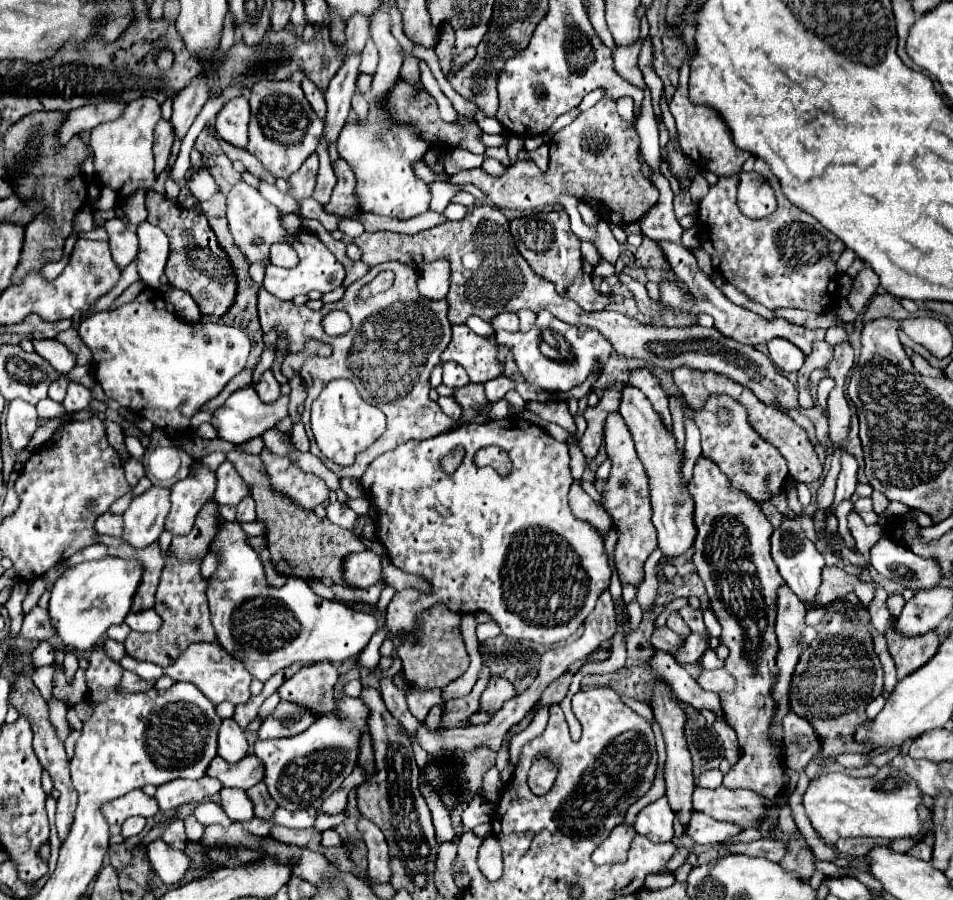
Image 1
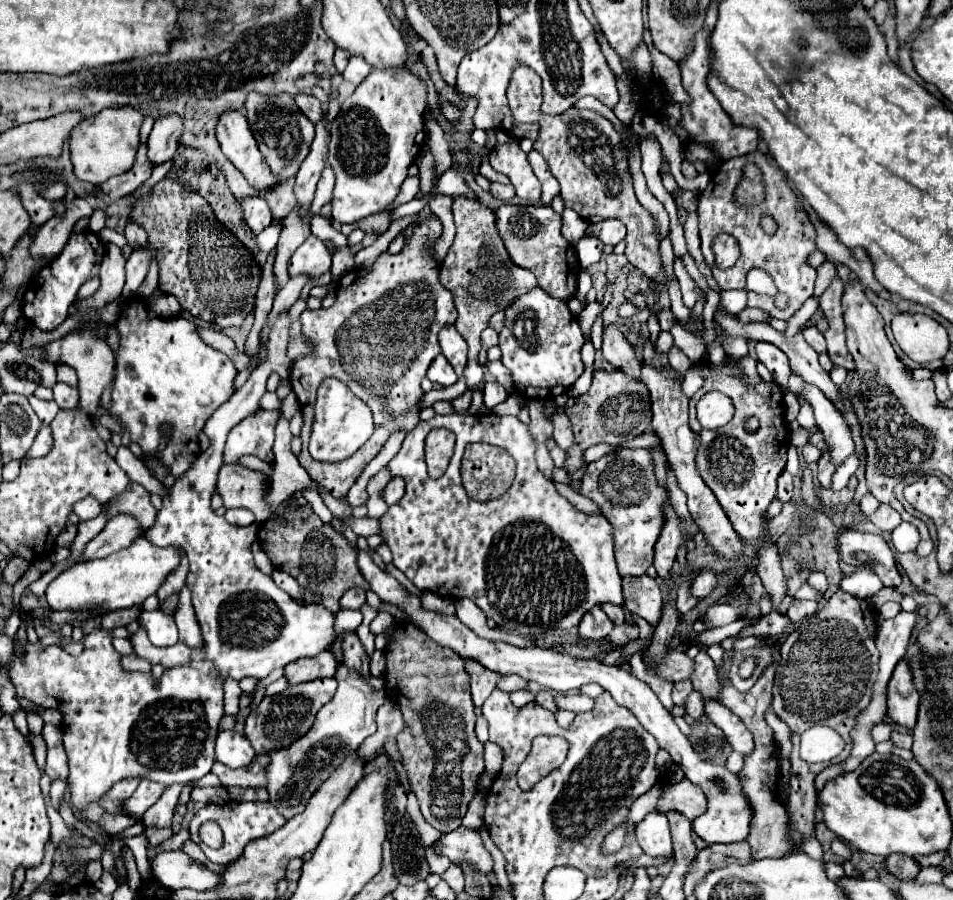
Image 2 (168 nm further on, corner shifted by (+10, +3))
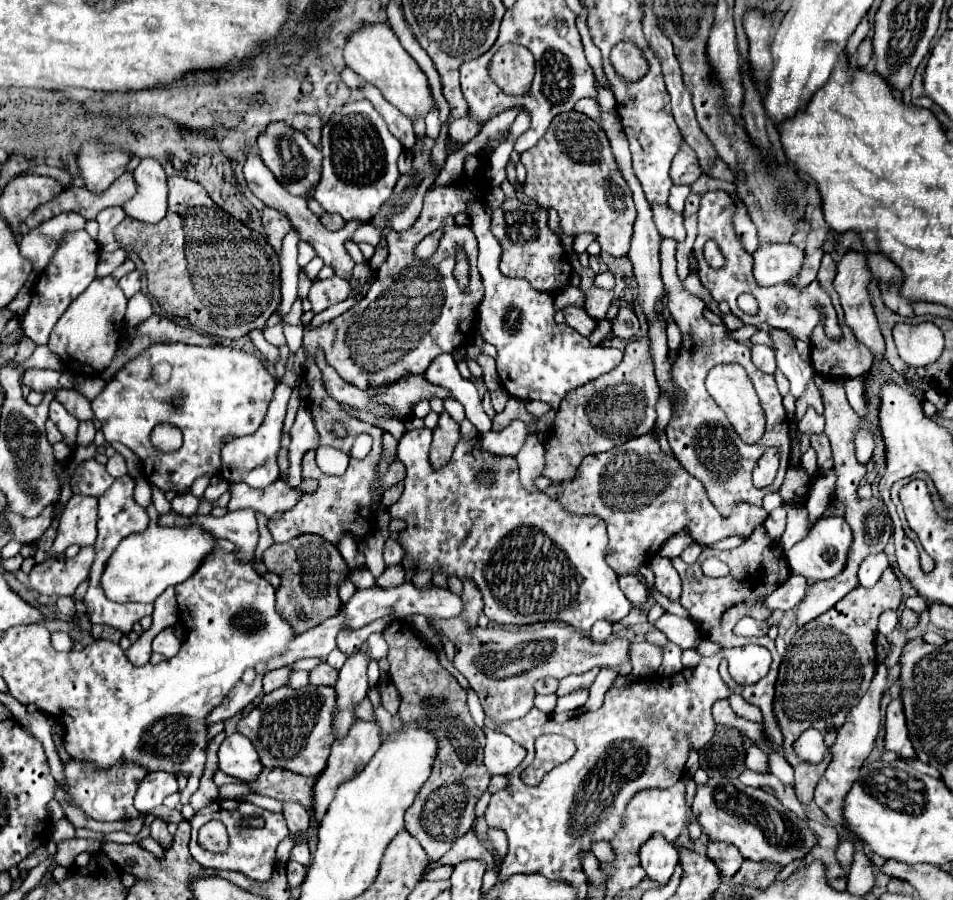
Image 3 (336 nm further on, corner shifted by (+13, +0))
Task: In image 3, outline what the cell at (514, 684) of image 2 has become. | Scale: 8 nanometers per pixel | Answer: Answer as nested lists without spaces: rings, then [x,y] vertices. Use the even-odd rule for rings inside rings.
[[[428,618],[428,624],[436,628],[442,636],[446,636],[454,644],[454,668],[466,676],[472,690],[478,694],[482,708],[486,716],[492,718],[494,730],[524,716],[524,712],[532,710],[534,706],[534,682],[552,676],[552,678],[564,678],[568,674],[580,674],[594,666],[608,666],[618,668],[624,664],[628,656],[628,642],[626,640],[608,640],[608,642],[592,642],[584,638],[576,628],[572,626],[546,626],[540,630],[504,630],[494,626],[470,626],[466,618]],[[514,658],[522,658],[524,664],[516,674],[504,674],[500,678],[500,664],[504,670],[508,670],[508,662]]]

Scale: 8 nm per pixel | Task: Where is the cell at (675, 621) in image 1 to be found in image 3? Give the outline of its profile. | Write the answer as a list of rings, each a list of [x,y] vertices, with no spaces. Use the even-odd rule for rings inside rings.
[[[620,576],[620,590],[626,594],[626,598],[632,602],[632,606],[642,606],[648,598],[648,590],[646,586],[636,578],[636,576]]]

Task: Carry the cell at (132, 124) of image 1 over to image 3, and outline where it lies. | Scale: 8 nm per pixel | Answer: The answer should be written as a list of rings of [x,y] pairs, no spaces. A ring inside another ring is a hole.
[[[90,140],[82,146],[78,166],[86,188],[92,192],[104,192],[116,178],[124,174],[130,156],[122,152],[104,152],[106,148],[98,140]]]

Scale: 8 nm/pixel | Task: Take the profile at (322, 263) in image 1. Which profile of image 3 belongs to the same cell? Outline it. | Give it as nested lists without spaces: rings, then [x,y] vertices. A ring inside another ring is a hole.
[[[300,242],[300,248],[298,248],[298,264],[300,264],[300,268],[304,268],[314,256],[316,256],[314,248],[308,242]]]

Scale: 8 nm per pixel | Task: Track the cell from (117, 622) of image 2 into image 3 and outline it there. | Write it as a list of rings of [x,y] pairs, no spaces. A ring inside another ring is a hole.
[[[92,626],[92,638],[98,640],[98,638],[104,638],[104,640],[112,640],[112,642],[118,642],[122,638],[120,630],[116,628],[110,628],[110,626]]]

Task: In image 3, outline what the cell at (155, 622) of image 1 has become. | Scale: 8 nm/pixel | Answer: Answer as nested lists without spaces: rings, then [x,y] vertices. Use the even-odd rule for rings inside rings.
[[[172,628],[162,630],[162,632],[154,638],[154,642],[152,642],[152,650],[158,652],[158,654],[162,654],[164,658],[176,656],[178,650],[180,650],[180,646],[182,646],[182,642],[176,638],[176,634],[174,634]]]

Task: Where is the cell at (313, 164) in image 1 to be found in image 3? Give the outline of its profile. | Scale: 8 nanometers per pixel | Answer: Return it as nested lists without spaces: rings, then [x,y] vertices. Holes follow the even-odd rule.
[[[266,206],[266,208],[262,210],[262,224],[264,224],[264,228],[266,228],[266,238],[268,238],[270,246],[272,246],[276,252],[280,252],[282,240],[284,240],[284,236],[288,234],[288,228],[290,228],[288,218],[286,218],[282,212]]]

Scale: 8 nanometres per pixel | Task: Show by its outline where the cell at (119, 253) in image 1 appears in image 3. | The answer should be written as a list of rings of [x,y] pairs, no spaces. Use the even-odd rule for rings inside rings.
[[[112,276],[96,278],[84,294],[80,294],[60,316],[56,322],[56,328],[52,330],[48,348],[66,364],[68,354],[68,366],[86,376],[94,376],[98,372],[98,366],[108,366],[112,362],[118,344],[126,334],[125,312],[128,298],[118,286],[118,280]]]

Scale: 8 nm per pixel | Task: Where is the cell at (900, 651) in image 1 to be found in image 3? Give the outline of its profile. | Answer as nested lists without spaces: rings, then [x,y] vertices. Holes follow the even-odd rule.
[[[892,700],[886,710],[886,738],[884,738],[884,748],[894,752],[900,760],[914,760],[914,748],[912,742],[908,740],[908,730],[906,730],[906,720],[904,720],[904,710],[900,700]]]

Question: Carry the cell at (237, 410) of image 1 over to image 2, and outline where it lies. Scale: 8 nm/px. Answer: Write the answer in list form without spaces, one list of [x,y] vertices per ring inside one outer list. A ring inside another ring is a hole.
[[[259,409],[251,413],[239,425],[235,425],[227,437],[223,461],[235,463],[241,455],[257,455],[263,461],[273,461],[273,437],[275,437],[277,411]]]

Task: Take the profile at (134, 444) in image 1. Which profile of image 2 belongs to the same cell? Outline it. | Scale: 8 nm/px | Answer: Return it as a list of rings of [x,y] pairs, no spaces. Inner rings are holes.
[[[121,445],[119,447],[119,451],[117,451],[117,455],[115,455],[115,461],[119,463],[119,467],[129,475],[129,479],[131,481],[135,481],[135,483],[139,483],[139,485],[143,485],[149,493],[157,493],[157,495],[163,495],[163,485],[155,479],[155,477],[151,477],[149,475],[149,471],[145,469],[145,465],[129,451],[129,447],[125,447],[125,445]]]

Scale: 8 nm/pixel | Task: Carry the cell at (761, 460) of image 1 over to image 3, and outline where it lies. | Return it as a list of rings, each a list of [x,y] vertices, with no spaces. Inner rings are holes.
[[[670,238],[662,240],[662,282],[664,288],[668,290],[668,310],[674,316],[674,322],[682,334],[680,350],[677,351],[677,360],[672,364],[672,382],[676,388],[682,392],[682,396],[674,396],[676,404],[682,402],[684,406],[680,410],[672,412],[672,420],[666,426],[666,436],[668,444],[678,458],[678,462],[694,476],[698,478],[704,488],[708,490],[710,500],[716,504],[716,508],[726,516],[736,502],[750,502],[754,506],[762,506],[762,498],[768,492],[778,492],[784,474],[788,470],[788,460],[790,460],[790,438],[788,438],[788,416],[782,406],[782,396],[776,388],[774,376],[764,374],[756,370],[756,366],[750,360],[750,348],[744,342],[734,342],[726,336],[726,326],[724,324],[710,324],[704,318],[704,302],[690,292],[682,288],[682,282],[676,274],[676,258],[674,258],[676,242]],[[716,364],[740,364],[748,378],[752,380],[756,394],[760,398],[760,406],[766,414],[766,432],[764,436],[754,442],[746,444],[740,440],[736,430],[730,426],[726,414],[722,412],[720,406],[712,400],[712,396],[706,392],[706,376],[710,368]],[[776,446],[780,450],[780,465],[776,478],[768,488],[756,488],[752,484],[752,468],[756,466],[758,458],[764,454],[766,448]]]

